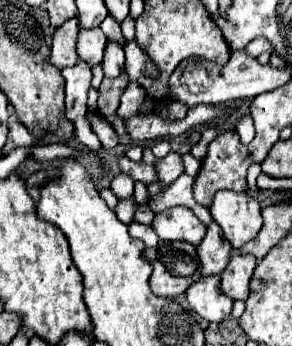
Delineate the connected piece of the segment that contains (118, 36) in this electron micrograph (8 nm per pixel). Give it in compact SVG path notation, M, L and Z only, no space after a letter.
M107 16L103 22L101 22L101 30L105 32L107 40L109 42L117 42L117 44L125 44L123 40L123 34L121 34L121 28L119 28L119 22L115 22L111 16Z

